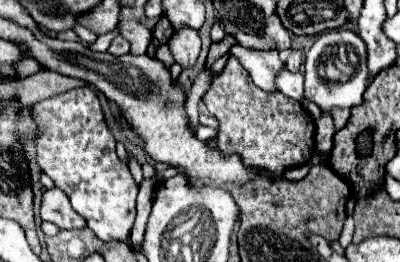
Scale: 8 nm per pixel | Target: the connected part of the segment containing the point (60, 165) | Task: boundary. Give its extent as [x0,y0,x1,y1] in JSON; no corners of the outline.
[33,88,139,242]

